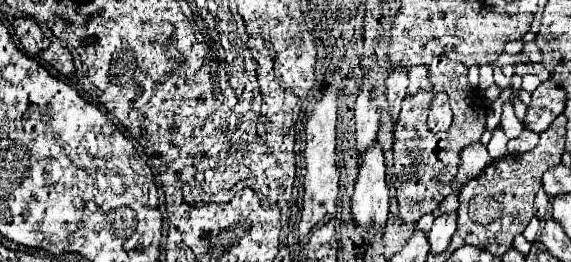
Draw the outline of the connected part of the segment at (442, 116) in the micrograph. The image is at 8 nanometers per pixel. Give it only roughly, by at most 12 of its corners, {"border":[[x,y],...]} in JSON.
{"border":[[435,98],[431,132],[443,132],[453,122],[447,98]]}

